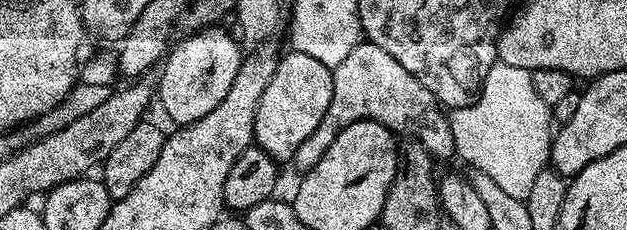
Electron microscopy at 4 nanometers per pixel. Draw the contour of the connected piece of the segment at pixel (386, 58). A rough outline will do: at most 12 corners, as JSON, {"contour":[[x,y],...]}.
{"contour":[[387,50],[333,69],[331,106],[291,161],[308,172],[347,126],[374,120],[454,159],[448,115]]}

